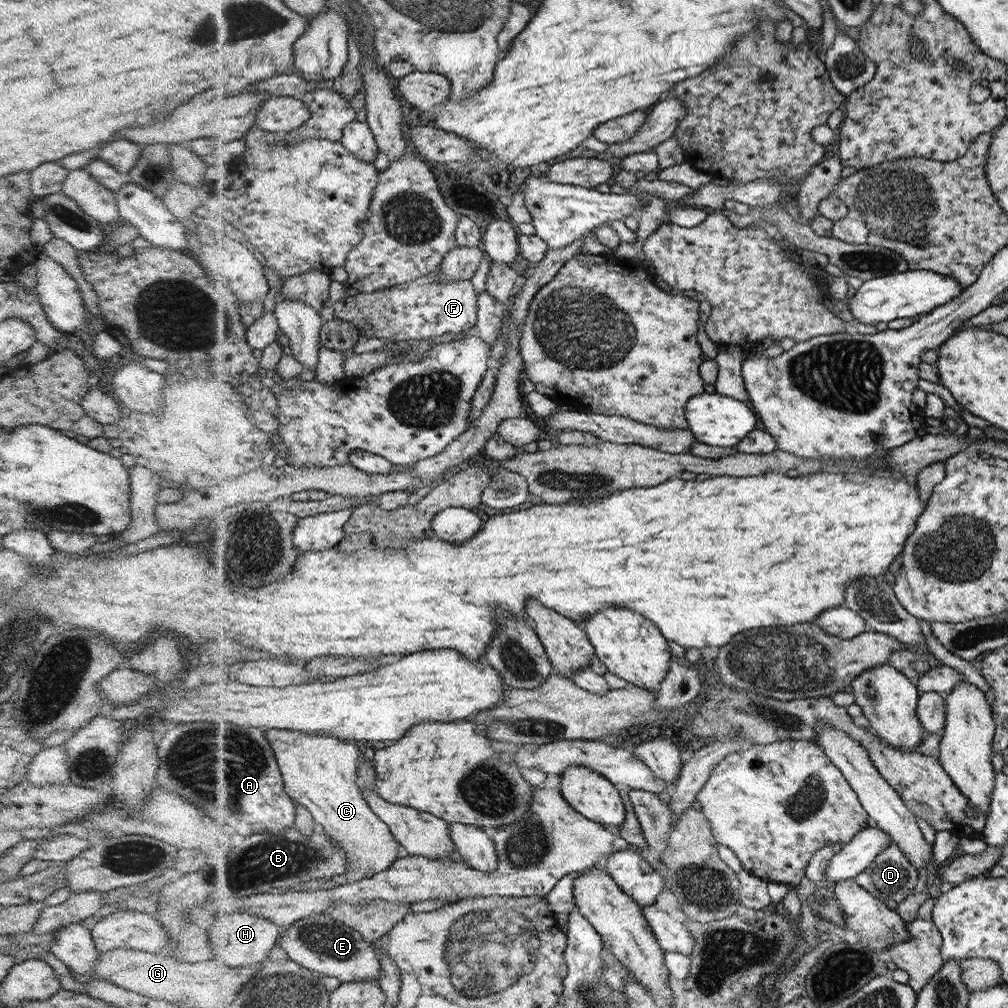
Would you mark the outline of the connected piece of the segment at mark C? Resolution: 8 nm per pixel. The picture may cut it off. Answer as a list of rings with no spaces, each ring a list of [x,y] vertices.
[[[270,729],[266,734],[280,756],[280,766],[285,778],[285,788],[292,799],[306,806],[312,812],[317,824],[326,828],[333,841],[344,847],[349,854],[351,870],[348,875],[353,878],[368,878],[387,871],[400,858],[400,842],[395,837],[391,825],[372,808],[359,784],[359,768],[364,754],[353,741],[345,741],[334,735],[310,734],[298,730]]]

